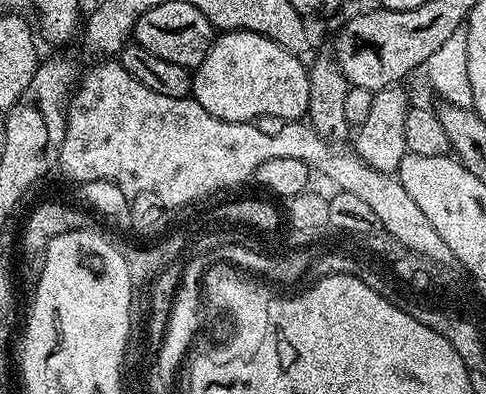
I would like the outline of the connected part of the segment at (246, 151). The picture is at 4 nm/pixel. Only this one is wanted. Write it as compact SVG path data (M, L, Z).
M100 60L93 70L85 69L82 77L72 95L66 103L66 113L68 119L66 120L66 128L62 132L64 139L59 139L58 142L58 166L64 169L64 174L68 178L73 178L76 182L83 182L89 184L91 182L113 182L116 178L152 178L154 182L150 184L150 188L154 186L158 190L158 198L164 200L164 204L168 202L168 206L173 204L184 203L189 198L196 198L196 195L204 194L205 191L212 190L212 187L220 187L222 191L227 191L230 186L236 186L239 182L244 182L253 177L257 168L262 164L266 164L266 160L271 158L289 158L290 160L302 160L313 171L316 170L320 174L325 174L330 181L333 182L337 191L344 191L346 193L353 193L354 196L361 198L363 203L367 205L374 212L377 217L379 225L382 227L383 233L389 234L394 240L402 246L411 247L412 250L421 250L421 253L430 254L433 258L441 258L447 260L452 253L450 248L446 248L446 240L442 240L442 236L438 236L434 224L430 224L429 218L422 213L422 208L418 208L418 204L412 197L410 192L406 192L406 188L402 188L399 177L396 174L387 174L386 172L378 172L374 168L370 168L370 164L366 164L359 156L357 156L355 149L348 148L348 150L335 150L333 143L329 139L323 138L317 131L313 130L311 125L305 124L300 120L288 120L283 123L284 126L281 130L276 130L271 134L268 130L259 130L259 125L251 122L227 122L221 118L210 116L210 112L206 112L206 108L202 108L202 104L198 104L196 99L189 96L187 98L175 98L174 96L161 96L158 92L150 92L150 88L146 88L142 84L138 84L138 80L134 80L134 76L130 76L130 72L126 72L126 68L122 68L122 64L118 60Z

